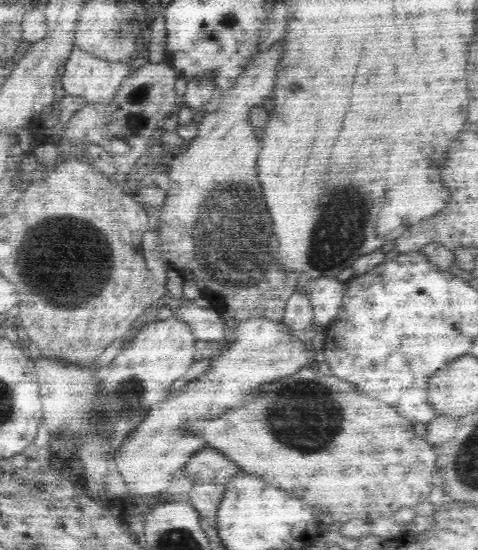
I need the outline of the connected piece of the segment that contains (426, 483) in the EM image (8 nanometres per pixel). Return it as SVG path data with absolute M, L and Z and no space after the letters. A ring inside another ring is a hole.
M305 367L303 371L287 377L285 381L277 381L263 387L263 393L261 397L257 397L255 401L247 403L245 407L239 407L239 409L233 409L229 411L227 415L223 415L221 419L213 419L213 421L193 421L193 425L185 425L185 433L189 435L201 435L211 447L215 447L216 451L219 451L223 456L227 455L231 461L235 462L243 472L259 477L269 477L271 479L271 485L276 488L285 490L287 493L294 495L298 498L304 498L310 506L321 506L324 509L335 505L335 513L341 513L337 521L346 522L350 519L371 519L371 521L379 516L391 517L391 515L385 515L385 513L375 513L375 511L385 511L385 509L391 509L391 511L397 511L405 505L411 505L411 507L417 507L423 499L427 499L429 491L431 491L431 479L433 479L433 471L435 471L435 453L433 453L433 447L419 439L415 433L413 433L413 423L409 423L407 419L403 419L401 415L397 415L397 411L393 407L387 407L386 403L381 403L377 399L369 399L365 397L361 391L357 391L356 385L351 385L339 377L327 377L311 367Z

